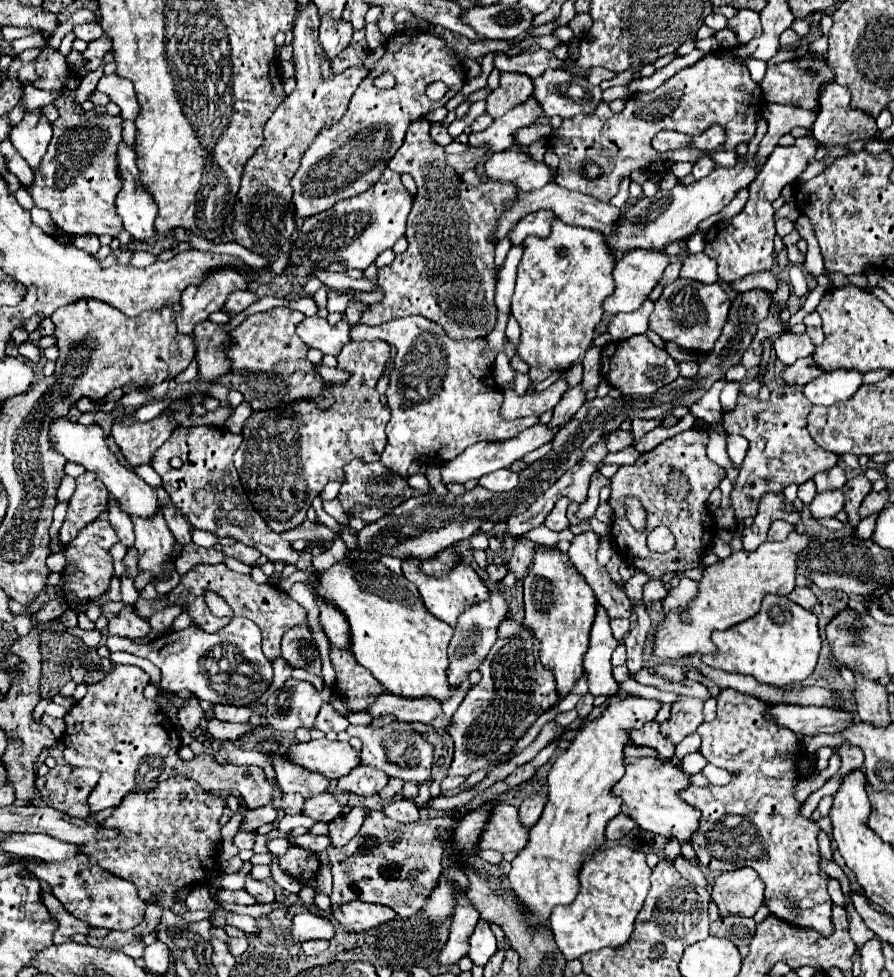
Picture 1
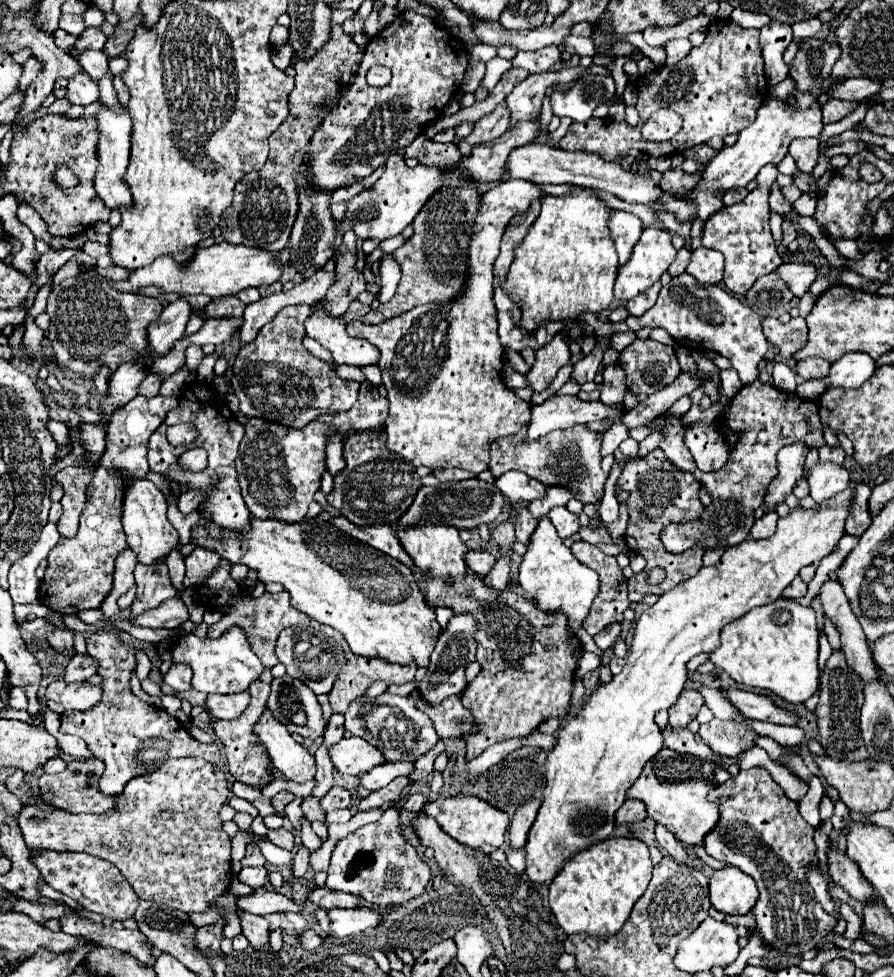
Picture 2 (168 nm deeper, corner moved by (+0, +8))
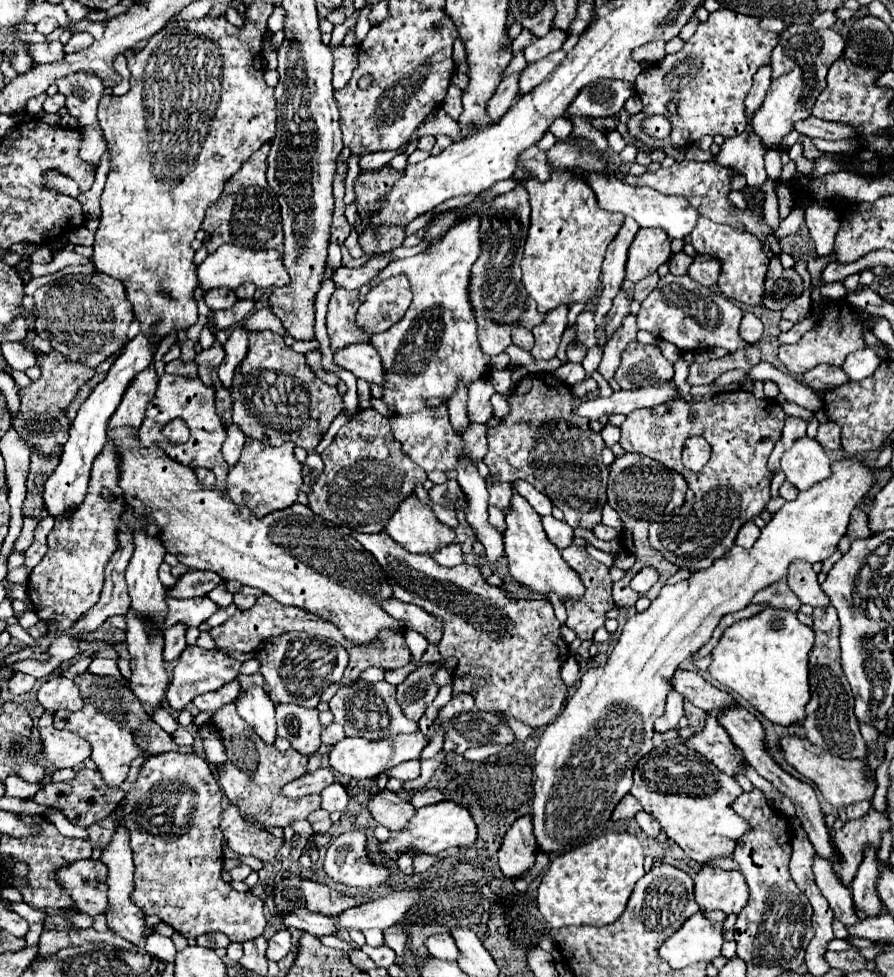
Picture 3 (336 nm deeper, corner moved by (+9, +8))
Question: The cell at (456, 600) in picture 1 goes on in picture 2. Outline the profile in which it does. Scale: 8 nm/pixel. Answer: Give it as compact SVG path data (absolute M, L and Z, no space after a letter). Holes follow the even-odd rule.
M417 524L417 528L409 528L405 532L397 532L403 548L413 558L415 566L427 572L427 576L433 578L447 578L447 576L459 576L467 572L467 566L463 562L463 554L467 552L467 546L459 538L457 528L443 526L443 524Z

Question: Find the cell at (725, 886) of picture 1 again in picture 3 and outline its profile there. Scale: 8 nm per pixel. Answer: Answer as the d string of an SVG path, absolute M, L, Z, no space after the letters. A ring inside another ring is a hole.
M702 866L694 880L696 902L702 910L722 910L724 914L740 914L748 900L748 886L740 872Z

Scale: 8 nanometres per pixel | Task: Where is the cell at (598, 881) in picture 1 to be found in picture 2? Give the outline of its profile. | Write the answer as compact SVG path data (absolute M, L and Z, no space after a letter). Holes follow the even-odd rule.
M607 838L579 853L573 855L565 862L561 872L553 878L549 884L549 906L557 918L557 924L565 930L565 934L597 934L597 936L611 936L621 930L621 926L627 922L635 902L643 896L647 890L647 884L651 880L651 858L649 848L635 838Z

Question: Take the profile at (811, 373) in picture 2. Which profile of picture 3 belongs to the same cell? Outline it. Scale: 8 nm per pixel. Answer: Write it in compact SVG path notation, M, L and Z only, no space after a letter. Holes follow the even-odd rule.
M818 364L812 370L802 374L802 382L806 386L810 386L814 392L826 392L826 390L832 390L832 388L848 382L848 376L844 376L842 368L838 368L838 366Z

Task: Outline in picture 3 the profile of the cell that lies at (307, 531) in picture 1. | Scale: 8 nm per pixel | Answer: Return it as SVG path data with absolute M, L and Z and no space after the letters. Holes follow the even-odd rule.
M352 532L352 536L368 552L372 552L372 556L376 556L376 560L388 576L388 582L394 588L394 596L400 602L416 604L424 608L428 614L442 618L444 626L438 650L442 656L458 660L458 666L452 674L452 696L470 694L480 710L490 714L514 716L516 720L532 728L542 728L558 718L568 696L568 688L560 678L560 668L564 664L564 658L568 658L568 644L564 644L560 636L560 622L554 616L550 600L510 598L504 588L490 586L476 564L444 568L430 556L412 556L410 552L404 552L404 548L400 548L400 544L396 544L386 532Z

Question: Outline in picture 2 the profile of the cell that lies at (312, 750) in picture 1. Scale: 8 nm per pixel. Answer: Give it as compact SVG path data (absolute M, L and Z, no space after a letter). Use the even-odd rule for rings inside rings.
M357 736L343 738L341 742L337 742L329 750L329 756L333 760L333 766L341 774L349 774L349 776L361 776L369 772L371 768L387 762L381 750L373 748L369 742Z

